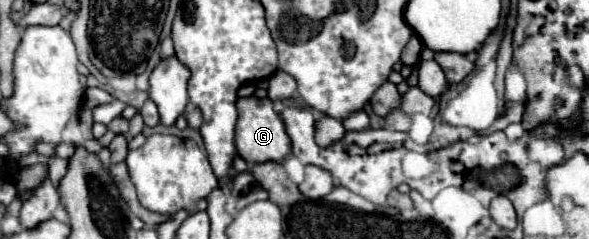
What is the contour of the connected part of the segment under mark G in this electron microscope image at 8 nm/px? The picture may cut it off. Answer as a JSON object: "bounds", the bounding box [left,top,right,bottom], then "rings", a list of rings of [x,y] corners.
{"bounds":[235,98,291,164],"rings":[[[239,98],[237,100],[237,124],[235,124],[235,150],[249,164],[261,164],[265,160],[273,160],[277,164],[285,162],[285,156],[291,154],[291,140],[285,132],[281,116],[273,110],[273,102],[269,98]]]}

